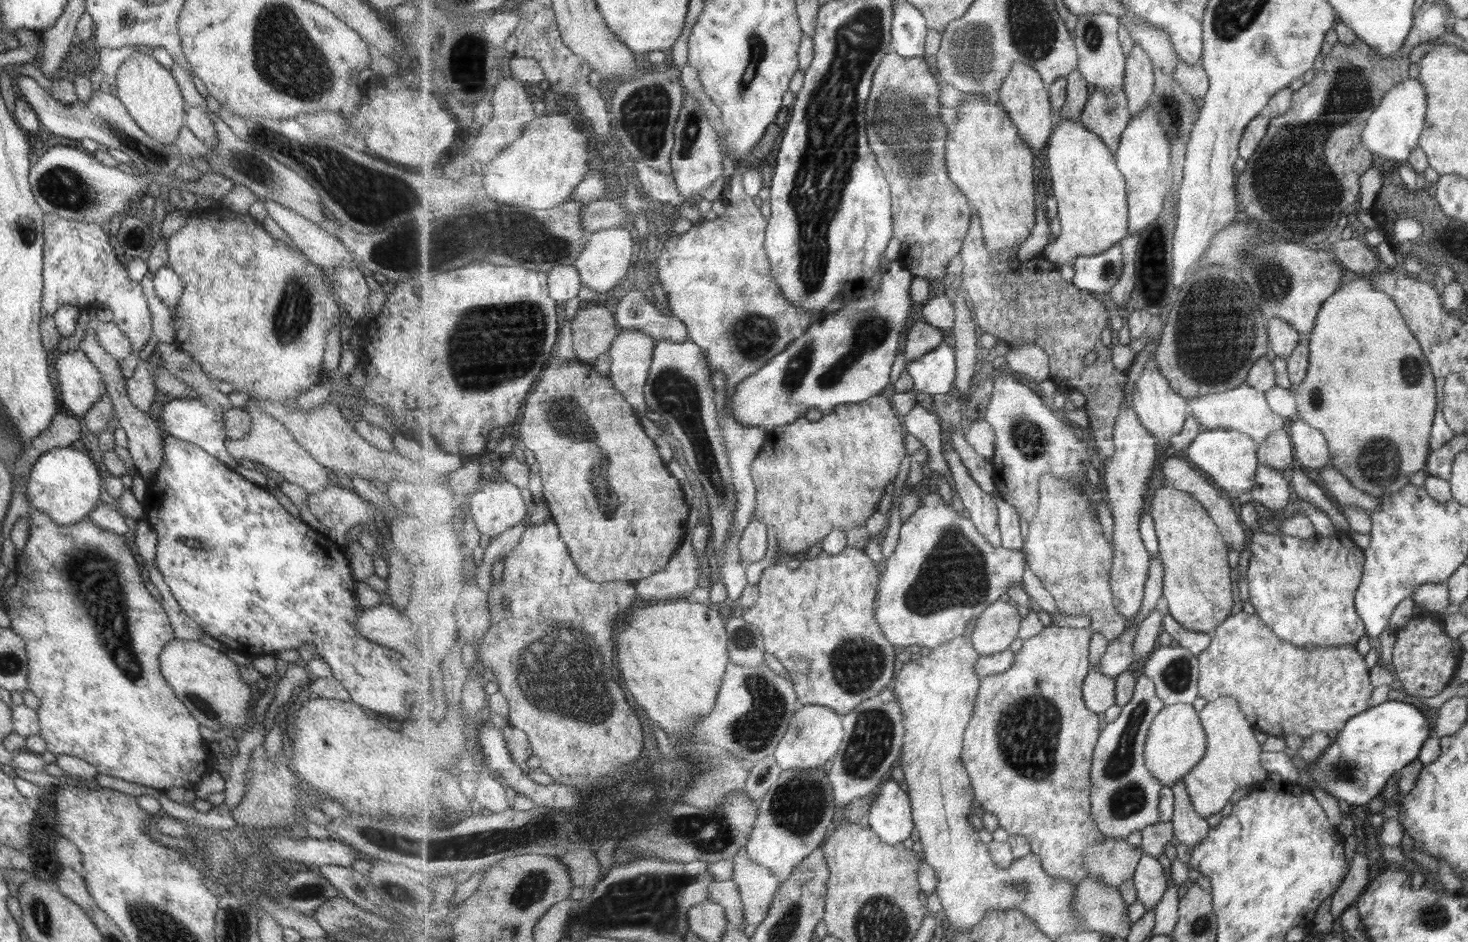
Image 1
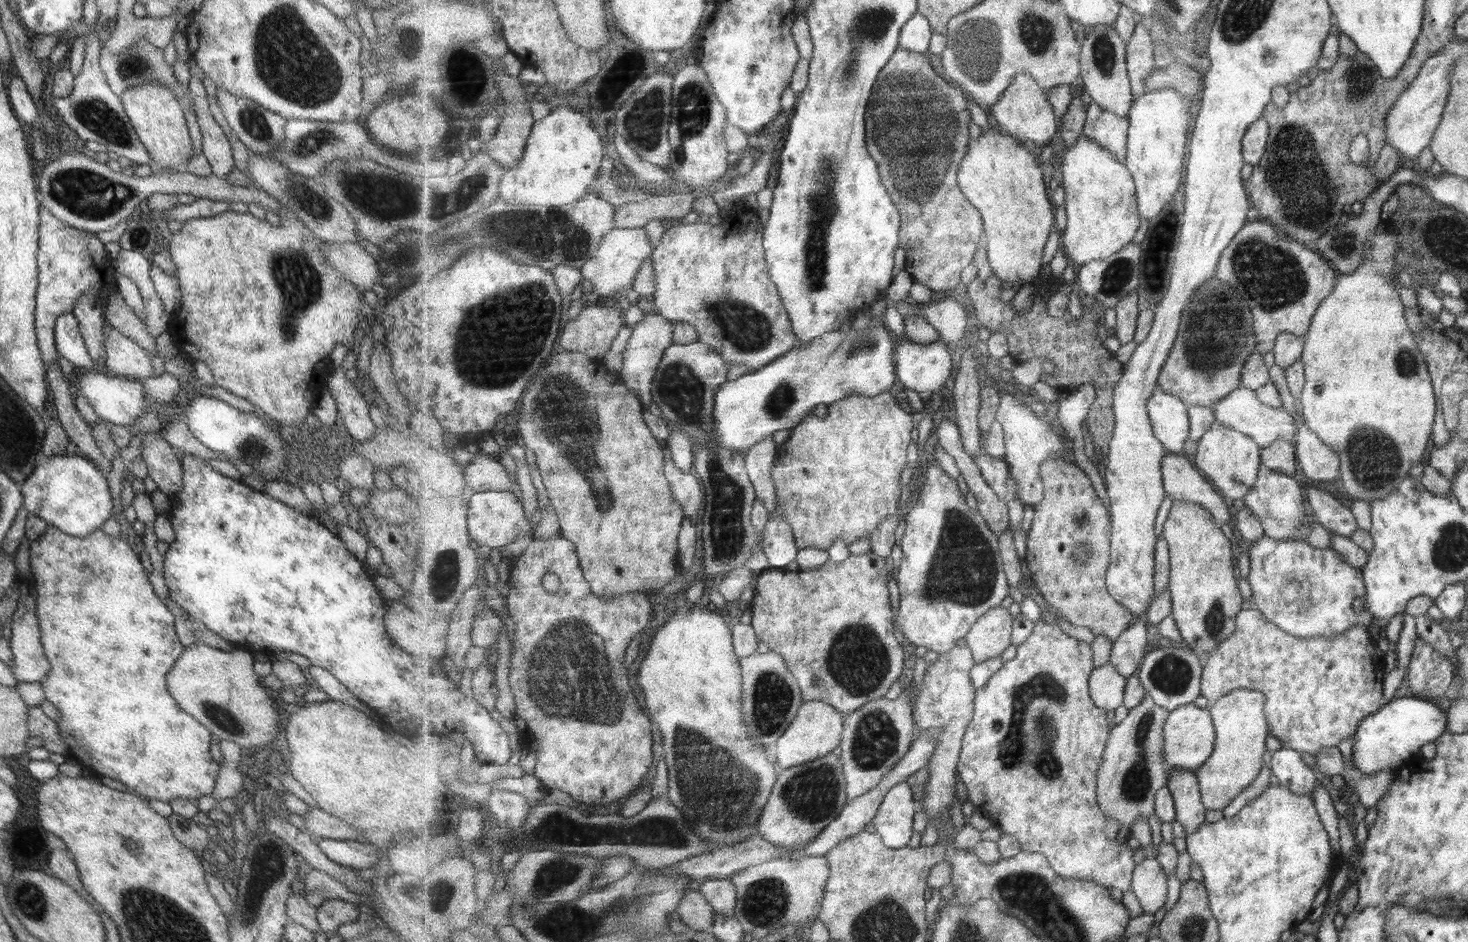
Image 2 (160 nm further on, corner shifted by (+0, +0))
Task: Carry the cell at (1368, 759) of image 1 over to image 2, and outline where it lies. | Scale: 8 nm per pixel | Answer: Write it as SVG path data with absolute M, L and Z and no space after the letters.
M1416 696L1391 699L1381 705L1373 714L1367 715L1356 728L1351 753L1350 767L1361 774L1374 774L1379 770L1398 769L1413 756L1422 744L1434 742L1446 731L1446 712L1441 711L1425 698Z

